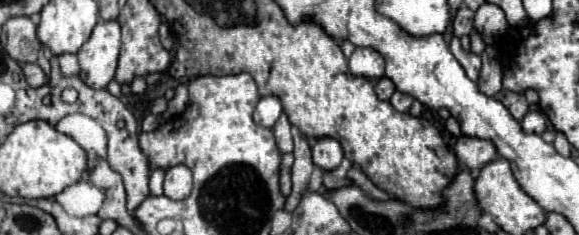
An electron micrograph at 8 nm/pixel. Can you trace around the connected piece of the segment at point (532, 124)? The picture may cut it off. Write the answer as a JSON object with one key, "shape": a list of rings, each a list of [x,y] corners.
{"shape":[[[527,112],[525,118],[521,120],[521,128],[527,134],[543,134],[547,124],[545,124],[545,118],[543,118],[541,112]]]}

